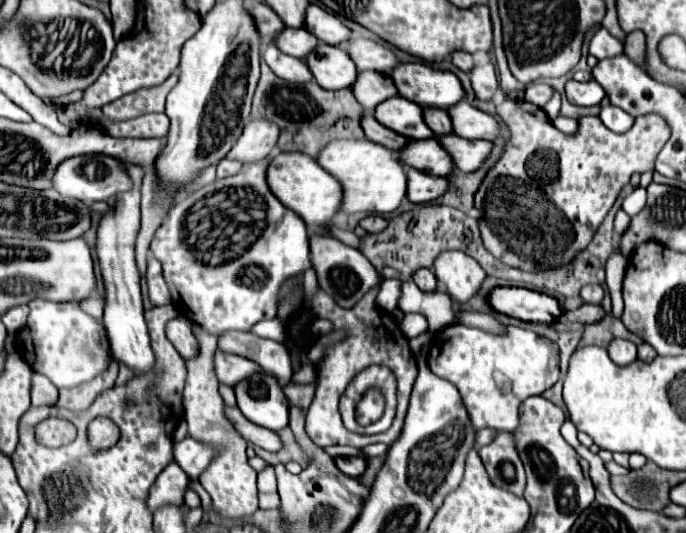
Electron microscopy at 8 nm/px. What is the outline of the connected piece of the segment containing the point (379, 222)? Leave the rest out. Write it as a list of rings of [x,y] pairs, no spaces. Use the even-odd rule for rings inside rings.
[[[368,215],[368,217],[364,217],[360,221],[360,227],[364,231],[368,231],[368,233],[378,233],[378,231],[382,231],[386,227],[386,219],[380,217],[380,215]]]

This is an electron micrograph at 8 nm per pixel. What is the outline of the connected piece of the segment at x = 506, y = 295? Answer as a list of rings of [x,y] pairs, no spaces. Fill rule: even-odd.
[[[494,287],[488,293],[488,303],[498,313],[532,323],[552,323],[562,315],[556,299],[524,287]]]

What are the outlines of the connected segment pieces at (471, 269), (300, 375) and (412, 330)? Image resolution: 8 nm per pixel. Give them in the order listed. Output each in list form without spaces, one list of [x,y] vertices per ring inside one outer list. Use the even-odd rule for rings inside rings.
[[[446,251],[440,253],[434,259],[434,275],[440,281],[440,287],[446,289],[446,293],[456,301],[456,303],[466,303],[482,285],[486,273],[484,269],[478,265],[478,261],[474,261],[470,255],[462,253],[462,251]]]
[[[304,363],[304,365],[300,367],[300,371],[292,375],[292,381],[304,385],[304,383],[310,383],[314,377],[316,377],[316,373],[314,373],[314,365],[312,365],[312,363]]]
[[[404,313],[404,319],[400,321],[400,327],[406,333],[406,337],[412,339],[412,337],[418,337],[418,335],[428,331],[428,321],[420,313]]]

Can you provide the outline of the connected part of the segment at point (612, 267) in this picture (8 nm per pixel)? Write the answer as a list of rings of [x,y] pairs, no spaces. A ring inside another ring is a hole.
[[[616,249],[612,253],[612,257],[606,263],[606,285],[610,289],[610,297],[612,297],[612,315],[620,317],[622,315],[622,279],[626,273],[626,257],[622,257],[622,251]]]

